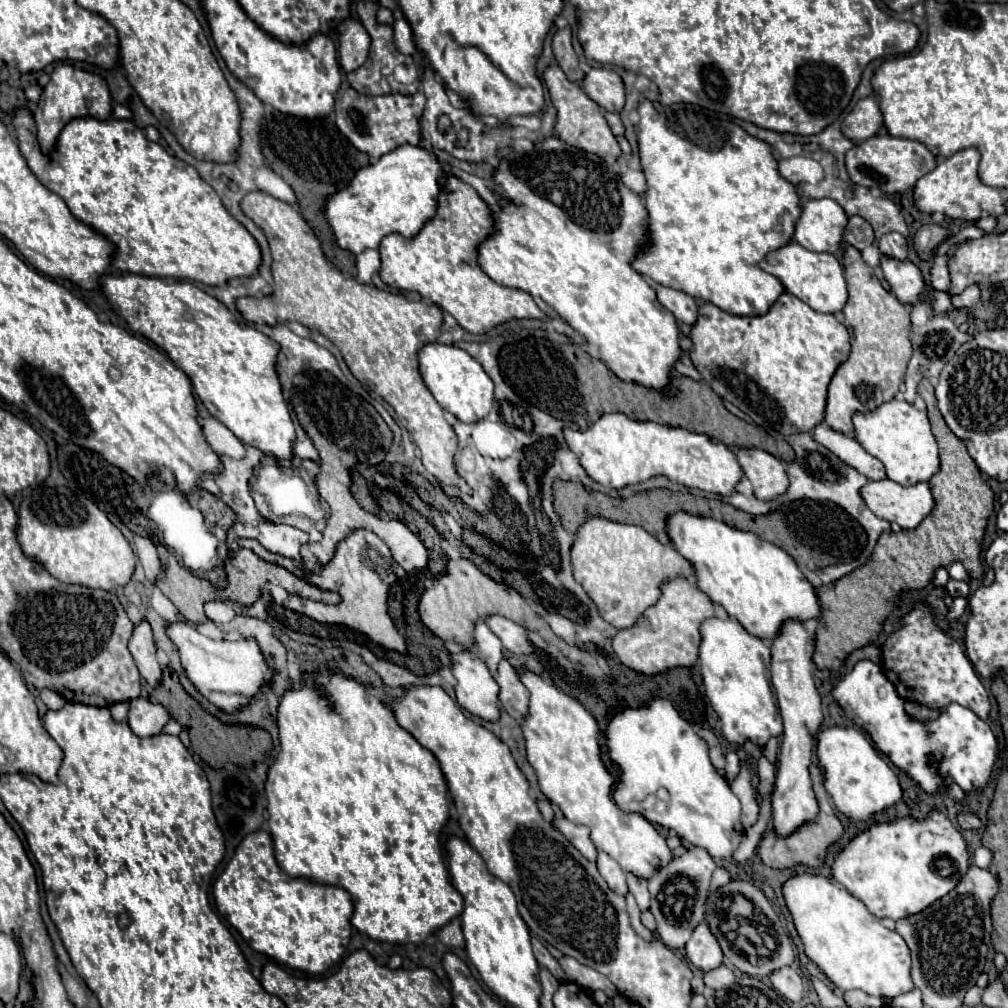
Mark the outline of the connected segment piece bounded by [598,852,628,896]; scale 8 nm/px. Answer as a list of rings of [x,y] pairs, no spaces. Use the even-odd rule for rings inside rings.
[[[600,852],[598,854],[598,872],[602,874],[602,878],[608,882],[608,888],[614,890],[616,894],[626,896],[628,894],[628,886],[626,886],[626,874],[622,872],[622,868],[618,866],[616,860],[612,860],[608,854]]]

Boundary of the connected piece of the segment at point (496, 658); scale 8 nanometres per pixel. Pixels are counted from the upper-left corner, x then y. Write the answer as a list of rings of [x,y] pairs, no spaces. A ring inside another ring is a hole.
[[[484,622],[476,624],[474,638],[476,638],[476,650],[486,658],[488,670],[492,674],[496,674],[498,662],[502,660],[502,642],[500,642],[500,638],[496,638],[496,634],[492,634],[490,628]]]

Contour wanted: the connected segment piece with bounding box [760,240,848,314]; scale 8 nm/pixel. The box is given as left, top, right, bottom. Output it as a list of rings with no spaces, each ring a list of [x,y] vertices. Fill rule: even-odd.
[[[792,240],[784,248],[780,248],[776,252],[770,252],[760,262],[760,268],[766,270],[768,274],[776,276],[790,294],[794,294],[796,298],[800,298],[802,302],[806,302],[816,312],[836,314],[836,312],[840,312],[846,306],[848,292],[846,292],[844,270],[842,270],[842,264],[838,262],[838,258],[832,256],[832,254],[810,252],[810,250],[802,248],[798,242]]]

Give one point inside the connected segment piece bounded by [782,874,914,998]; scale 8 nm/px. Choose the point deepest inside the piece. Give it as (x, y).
(850, 945)

